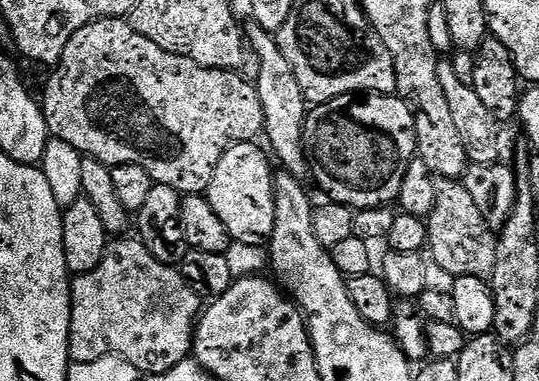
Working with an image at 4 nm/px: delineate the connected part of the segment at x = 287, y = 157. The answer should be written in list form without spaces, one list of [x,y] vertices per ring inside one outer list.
[[[254,21],[246,27],[246,39],[261,62],[261,72],[254,86],[262,101],[264,109],[263,134],[268,135],[267,146],[272,146],[271,154],[280,158],[280,167],[290,172],[293,177],[301,181],[312,179],[312,166],[308,164],[308,152],[304,149],[304,119],[310,110],[309,104],[302,93],[302,85],[298,85],[298,77],[294,77],[294,69],[290,69],[290,61],[276,44],[275,34],[262,29]]]

